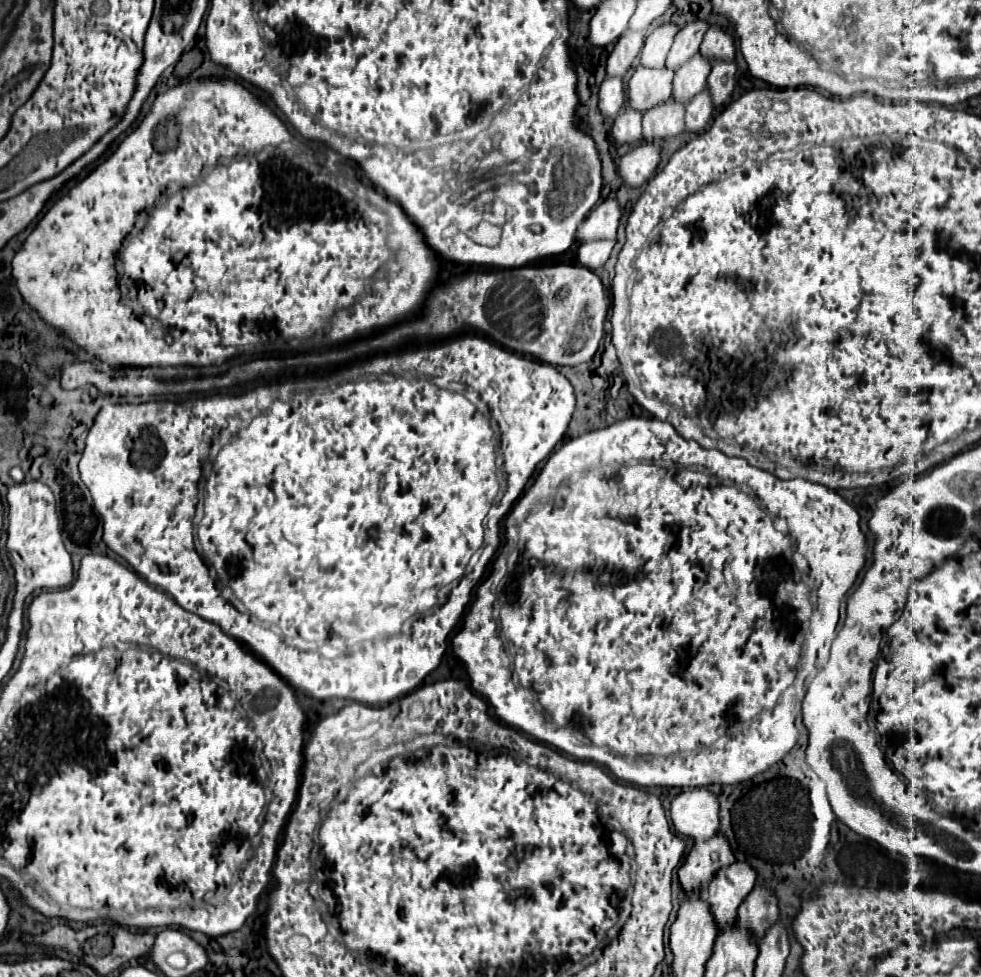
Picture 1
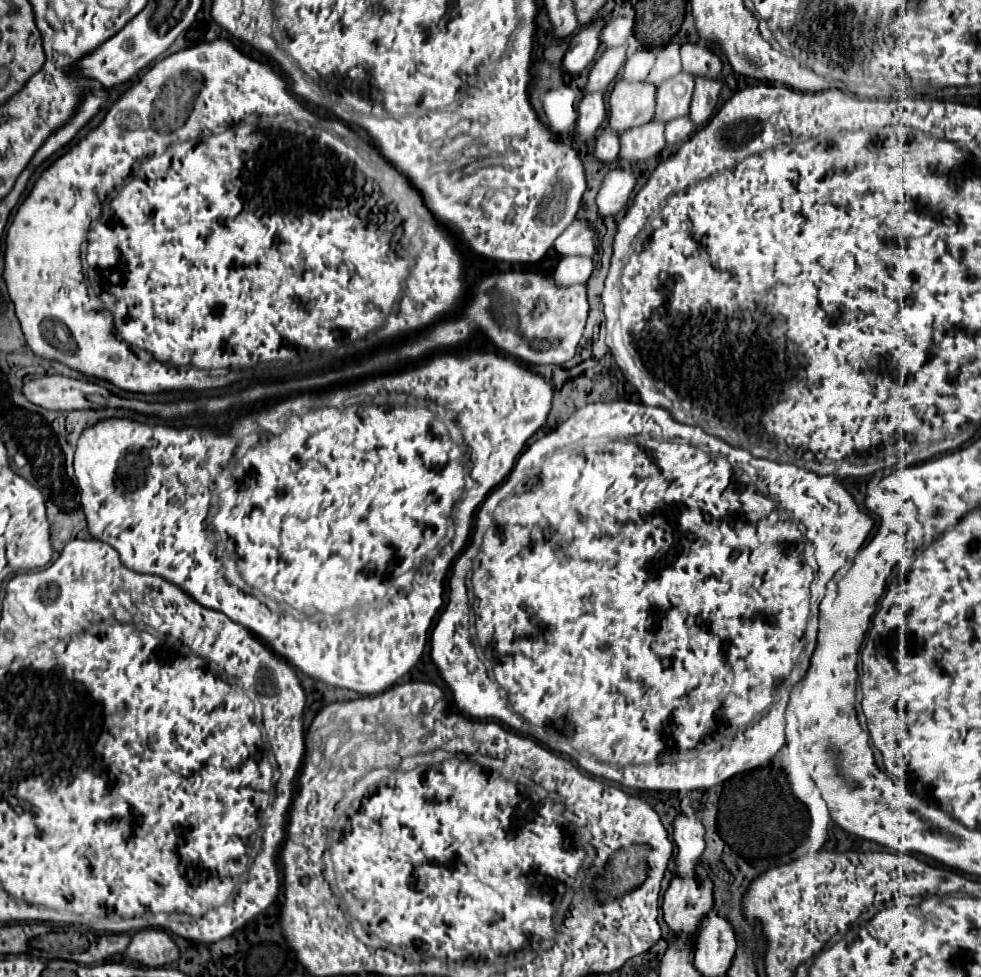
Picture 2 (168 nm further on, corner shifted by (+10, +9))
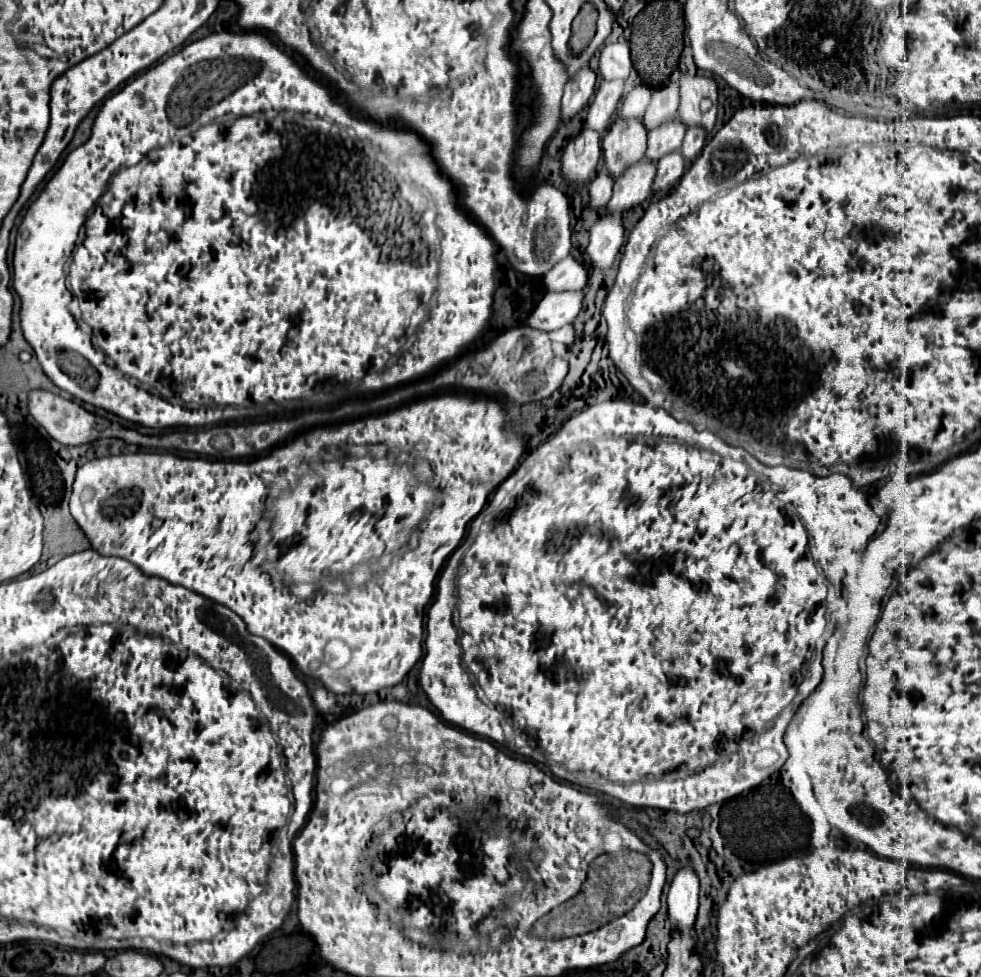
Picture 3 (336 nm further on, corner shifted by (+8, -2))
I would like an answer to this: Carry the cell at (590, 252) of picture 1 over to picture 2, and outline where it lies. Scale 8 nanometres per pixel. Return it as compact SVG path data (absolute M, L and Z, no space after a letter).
M583 256L563 258L553 272L553 280L559 288L567 288L569 284L585 284L591 272L593 272L591 258L583 258Z

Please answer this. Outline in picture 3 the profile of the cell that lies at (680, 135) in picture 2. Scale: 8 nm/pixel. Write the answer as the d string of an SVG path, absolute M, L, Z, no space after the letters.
M679 149L671 151L663 159L659 159L657 177L653 183L653 195L661 195L661 193L671 191L675 187L675 183L683 177L683 173L685 173L685 157Z

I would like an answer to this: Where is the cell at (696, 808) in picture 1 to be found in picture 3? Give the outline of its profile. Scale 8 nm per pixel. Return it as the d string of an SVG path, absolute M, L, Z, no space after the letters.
M683 867L671 881L667 895L667 913L673 927L693 931L699 907L699 877L691 867Z

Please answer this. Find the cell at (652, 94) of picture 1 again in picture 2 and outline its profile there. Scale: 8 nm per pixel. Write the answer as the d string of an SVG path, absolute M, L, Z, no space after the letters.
M619 80L609 96L609 108L611 108L611 114L609 114L609 128L613 132L625 132L629 128L635 128L635 126L641 126L641 124L647 124L649 120L653 120L653 112L655 112L655 86L651 84L645 84L645 82L623 82Z

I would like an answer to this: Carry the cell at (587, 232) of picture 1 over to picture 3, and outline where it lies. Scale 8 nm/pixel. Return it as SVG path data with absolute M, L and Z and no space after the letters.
M571 253L559 263L555 263L555 267L545 275L547 291L579 289L585 285L587 285L587 269Z

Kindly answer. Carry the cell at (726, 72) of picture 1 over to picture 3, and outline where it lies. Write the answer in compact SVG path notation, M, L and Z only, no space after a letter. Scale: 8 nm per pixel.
M691 127L691 129L687 129L683 145L681 145L681 153L685 155L687 161L691 161L691 159L695 159L699 155L699 151L705 145L705 139L707 139L707 131L703 127Z

